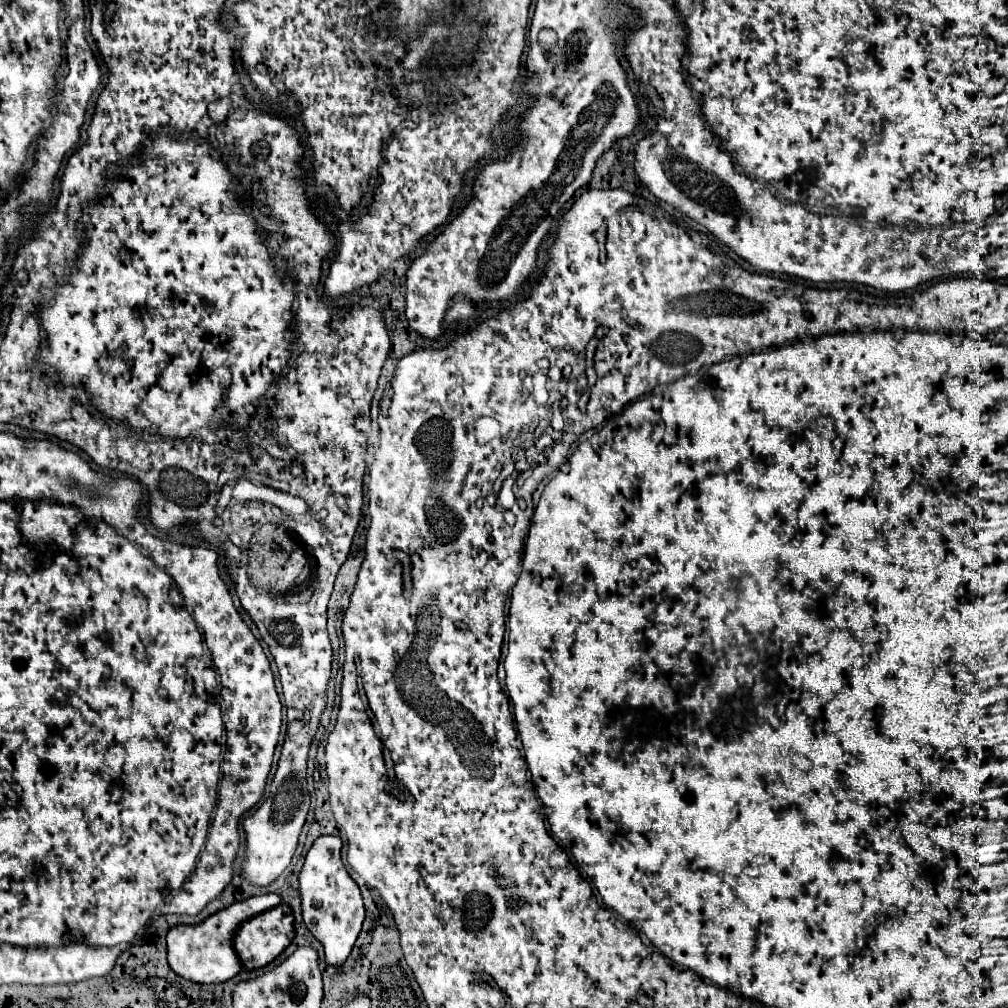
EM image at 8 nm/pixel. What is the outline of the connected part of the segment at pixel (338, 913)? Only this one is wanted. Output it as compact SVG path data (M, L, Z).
M334 835L318 837L310 847L304 867L298 875L304 923L310 929L310 933L324 945L326 961L330 965L342 965L346 961L358 939L358 933L362 931L362 921L364 921L364 905L360 889L348 875L340 851L342 851L340 837Z

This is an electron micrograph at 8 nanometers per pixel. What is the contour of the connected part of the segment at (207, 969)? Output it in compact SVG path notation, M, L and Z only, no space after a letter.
M266 893L266 895L250 897L246 901L238 901L230 907L210 915L206 921L202 921L198 925L174 925L166 935L170 969L174 973L178 973L180 977L190 979L194 983L222 983L222 981L232 979L240 971L240 959L232 947L232 939L234 939L238 925L276 905L280 905L280 895Z

